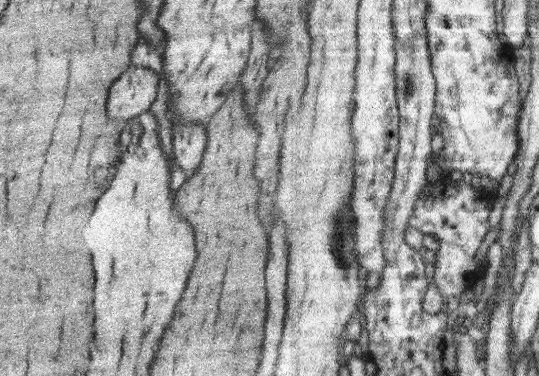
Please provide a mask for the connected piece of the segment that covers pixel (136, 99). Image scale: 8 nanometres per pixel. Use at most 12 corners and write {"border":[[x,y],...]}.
{"border":[[131,65],[112,84],[108,117],[148,112],[158,94],[156,71]]}

